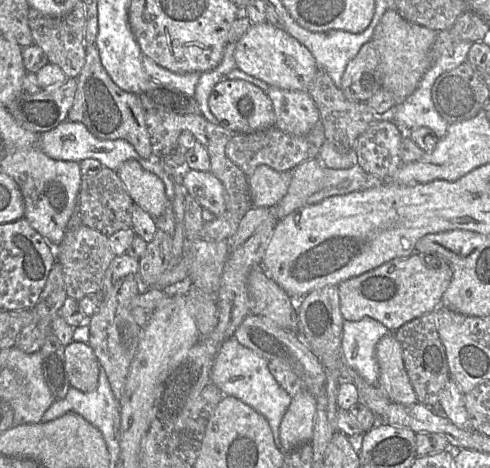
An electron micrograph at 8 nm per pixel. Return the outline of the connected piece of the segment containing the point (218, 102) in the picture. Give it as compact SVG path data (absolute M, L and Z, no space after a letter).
M221 79L208 97L208 107L219 125L236 134L259 132L275 126L271 100L260 88L244 80Z

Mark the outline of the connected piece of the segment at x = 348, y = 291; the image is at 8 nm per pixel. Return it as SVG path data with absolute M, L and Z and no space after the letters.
M417 252L394 258L360 276L341 282L337 286L340 311L345 320L358 321L371 317L385 325L390 332L395 332L407 322L435 311L441 305L452 276L448 264L440 268L428 268Z

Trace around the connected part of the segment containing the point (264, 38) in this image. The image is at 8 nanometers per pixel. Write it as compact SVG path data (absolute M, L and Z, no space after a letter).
M264 22L251 24L235 43L233 53L236 68L265 82L268 86L283 90L307 91L317 71L311 53L286 31Z

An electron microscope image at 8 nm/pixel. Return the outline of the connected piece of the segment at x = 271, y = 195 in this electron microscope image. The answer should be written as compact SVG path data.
M259 165L248 177L253 207L273 207L287 193L291 183L291 172L279 172L267 165Z

